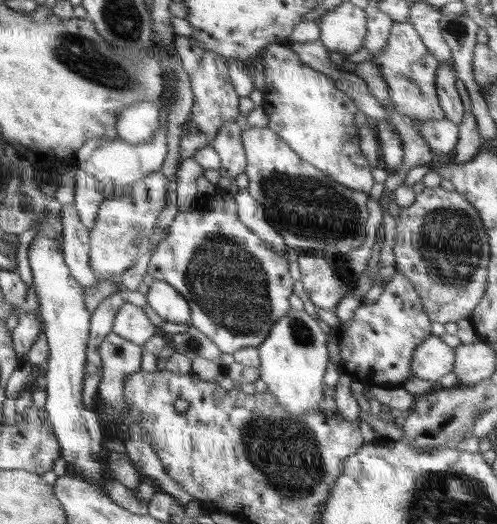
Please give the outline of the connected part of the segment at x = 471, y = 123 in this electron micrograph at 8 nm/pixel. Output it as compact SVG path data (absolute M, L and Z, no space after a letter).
M465 112L459 123L459 138L451 159L453 165L462 164L473 157L481 149L481 135L478 131L477 121L471 112Z

